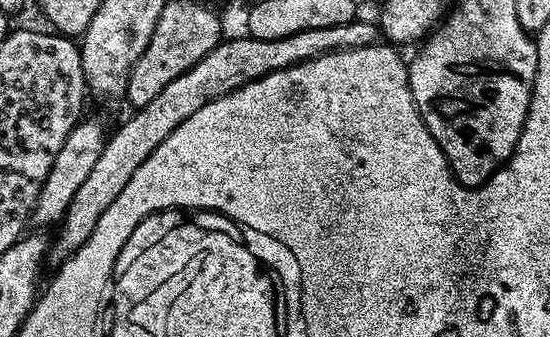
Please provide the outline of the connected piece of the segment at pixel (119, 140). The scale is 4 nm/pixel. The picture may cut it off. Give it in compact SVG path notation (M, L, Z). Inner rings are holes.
M354 20L345 24L336 24L335 27L307 28L306 31L295 32L294 35L283 39L259 40L250 36L242 37L230 38L229 36L220 41L190 70L171 80L155 100L141 109L134 109L130 113L130 118L114 134L112 131L106 137L103 152L99 152L99 161L91 168L87 180L83 180L79 192L75 192L67 212L56 227L57 239L55 237L52 239L47 255L50 267L60 266L72 254L79 252L83 244L87 244L91 232L95 232L95 224L99 224L99 216L103 216L103 212L107 212L107 207L115 200L115 196L119 196L119 192L127 188L127 180L135 176L139 164L143 164L143 160L147 160L147 156L151 156L151 152L155 152L155 148L159 148L159 144L163 144L163 140L167 140L167 136L171 136L171 132L175 132L175 128L179 128L183 120L195 116L199 108L271 72L289 68L336 50L354 50L374 45L378 41L379 30L374 23L372 26L369 22Z

